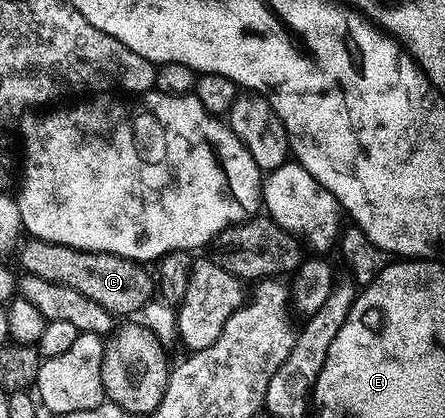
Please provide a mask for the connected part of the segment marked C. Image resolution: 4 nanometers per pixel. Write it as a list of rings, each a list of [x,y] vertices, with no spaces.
[[[27,240],[22,249],[22,269],[32,275],[40,275],[40,279],[48,279],[48,283],[60,283],[64,287],[76,287],[80,295],[88,295],[88,299],[100,303],[110,313],[137,314],[150,303],[156,293],[156,281],[145,264],[121,257],[115,253],[97,253],[87,249],[73,249],[55,241]]]

